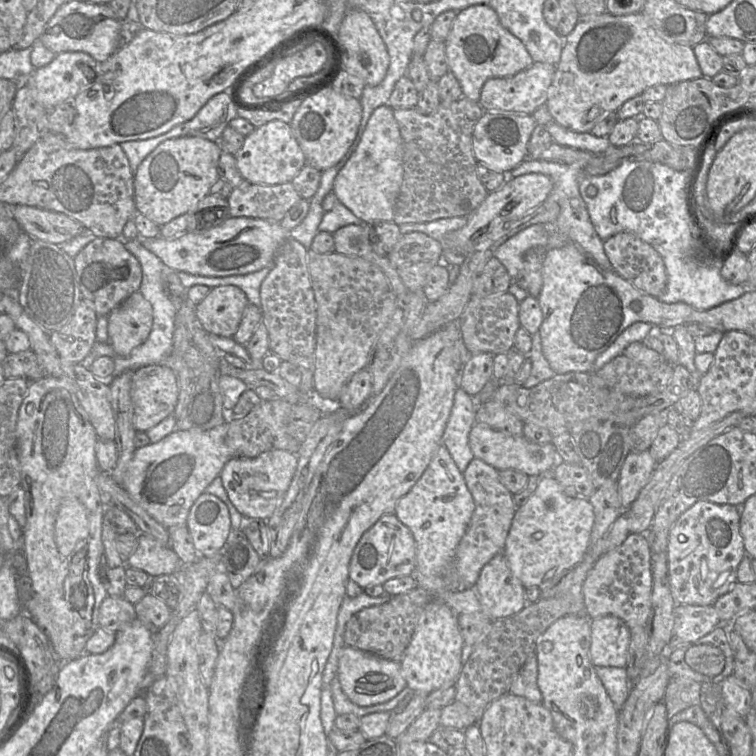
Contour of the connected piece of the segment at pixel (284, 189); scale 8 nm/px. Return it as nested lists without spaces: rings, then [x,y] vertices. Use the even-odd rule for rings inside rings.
[[[245,180],[227,198],[231,217],[264,219],[277,223],[301,199],[291,182],[261,185]]]

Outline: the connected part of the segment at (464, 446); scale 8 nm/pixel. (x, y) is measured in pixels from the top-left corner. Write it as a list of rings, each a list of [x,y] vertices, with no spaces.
[[[459,387],[442,437],[442,444],[462,473],[474,459],[469,445],[469,433],[476,423],[476,407],[474,398]]]

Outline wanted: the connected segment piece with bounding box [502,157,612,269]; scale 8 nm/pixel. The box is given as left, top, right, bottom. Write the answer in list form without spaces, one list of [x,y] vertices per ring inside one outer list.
[[[527,157],[511,171],[502,173],[508,176],[508,178],[515,178],[529,173],[547,175],[553,183],[553,188],[547,199],[556,201],[560,206],[560,214],[554,224],[555,229],[563,234],[569,241],[576,244],[581,251],[589,255],[600,267],[612,269],[611,263],[604,250],[603,240],[597,234],[591,222],[587,206],[580,194],[579,181],[585,173],[584,171],[576,171],[576,168],[580,167]]]

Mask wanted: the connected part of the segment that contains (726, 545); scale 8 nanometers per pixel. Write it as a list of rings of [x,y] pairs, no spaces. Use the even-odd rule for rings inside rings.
[[[698,501],[671,527],[668,537],[668,578],[677,604],[714,605],[737,581],[739,563],[746,556],[740,533],[740,507]]]

